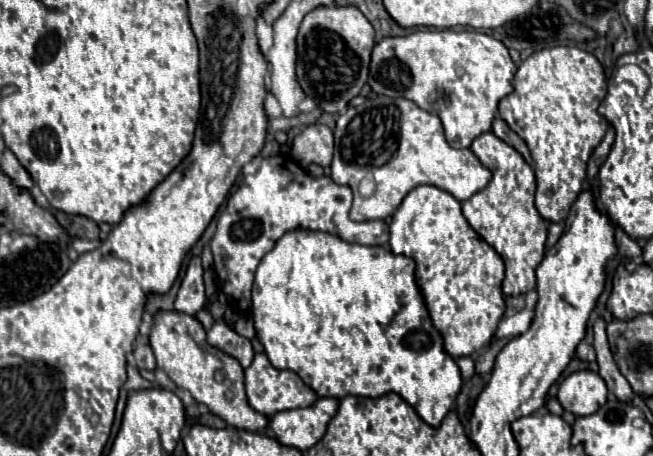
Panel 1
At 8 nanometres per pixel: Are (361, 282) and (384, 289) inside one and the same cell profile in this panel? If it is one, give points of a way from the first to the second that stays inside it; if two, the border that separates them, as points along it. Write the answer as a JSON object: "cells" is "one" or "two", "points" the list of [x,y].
{"cells":"one","points":[[372,284]]}

